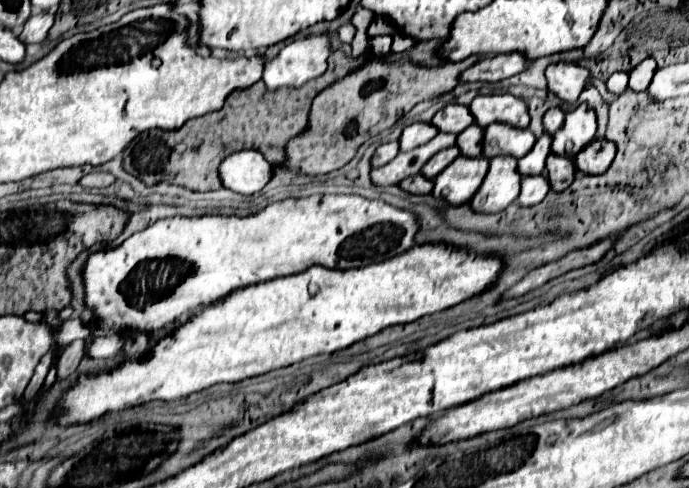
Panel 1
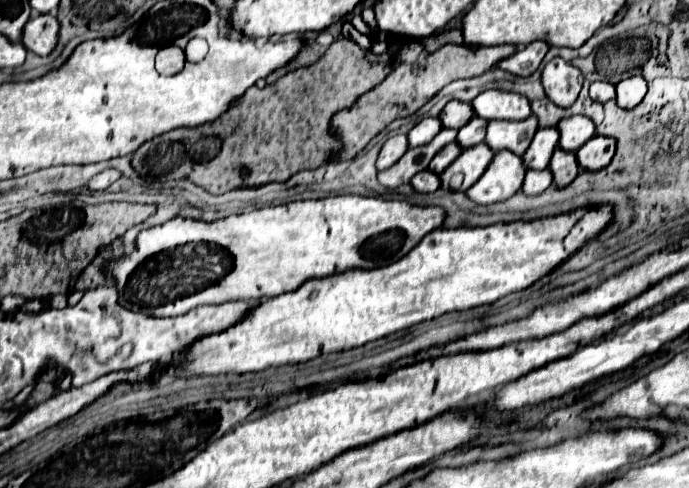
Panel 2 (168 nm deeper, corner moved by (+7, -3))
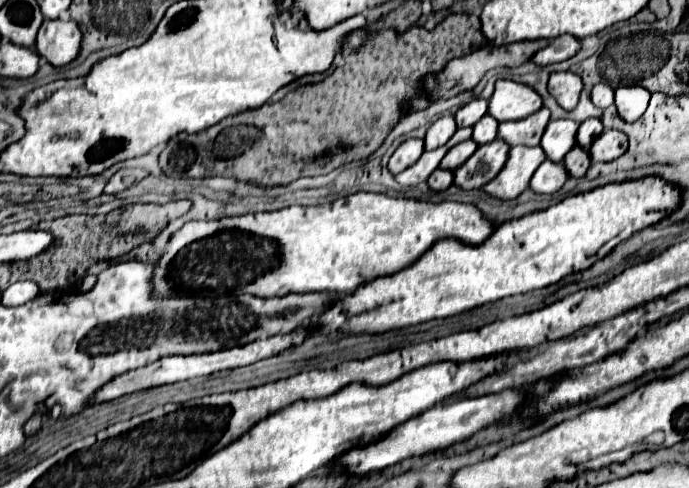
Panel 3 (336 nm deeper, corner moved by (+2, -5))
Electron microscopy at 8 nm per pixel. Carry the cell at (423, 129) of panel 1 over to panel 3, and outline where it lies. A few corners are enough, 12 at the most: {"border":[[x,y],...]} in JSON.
{"border":[[453,115],[439,117],[425,135],[425,151],[445,145],[457,131]]}

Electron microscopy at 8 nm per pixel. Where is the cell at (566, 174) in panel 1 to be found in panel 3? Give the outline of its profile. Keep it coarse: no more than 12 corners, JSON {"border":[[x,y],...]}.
{"border":[[575,145],[563,159],[571,177],[583,177],[591,165],[585,149]]}

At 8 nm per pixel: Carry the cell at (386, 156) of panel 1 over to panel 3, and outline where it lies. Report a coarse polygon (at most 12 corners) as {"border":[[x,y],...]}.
{"border":[[407,139],[391,155],[393,175],[423,155],[423,139]]}

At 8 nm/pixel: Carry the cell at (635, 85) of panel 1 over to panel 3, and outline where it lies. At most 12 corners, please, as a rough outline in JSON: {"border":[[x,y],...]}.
{"border":[[615,89],[615,107],[631,123],[645,113],[649,91]]}

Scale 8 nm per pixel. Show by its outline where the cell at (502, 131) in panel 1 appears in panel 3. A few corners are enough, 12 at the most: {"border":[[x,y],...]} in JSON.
{"border":[[541,107],[527,119],[499,123],[505,143],[539,145],[549,111]]}

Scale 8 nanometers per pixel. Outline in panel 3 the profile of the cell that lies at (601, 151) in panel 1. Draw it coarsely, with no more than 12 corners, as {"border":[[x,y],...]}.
{"border":[[609,129],[589,153],[593,161],[613,161],[627,151],[627,135]]}

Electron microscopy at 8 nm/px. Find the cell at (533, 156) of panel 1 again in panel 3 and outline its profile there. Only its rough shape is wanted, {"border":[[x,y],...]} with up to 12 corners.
{"border":[[569,119],[549,121],[541,147],[561,163],[575,147],[579,125]]}

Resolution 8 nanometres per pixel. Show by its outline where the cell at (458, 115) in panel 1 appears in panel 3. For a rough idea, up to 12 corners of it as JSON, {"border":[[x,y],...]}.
{"border":[[473,99],[455,113],[457,127],[471,127],[487,113],[485,99]]}

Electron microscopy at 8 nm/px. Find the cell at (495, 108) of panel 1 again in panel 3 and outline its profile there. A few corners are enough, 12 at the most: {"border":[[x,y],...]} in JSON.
{"border":[[499,79],[489,99],[497,121],[525,119],[543,99],[529,85]]}

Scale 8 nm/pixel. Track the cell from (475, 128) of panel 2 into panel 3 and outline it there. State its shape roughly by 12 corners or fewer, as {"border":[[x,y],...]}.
{"border":[[485,115],[473,125],[477,145],[491,143],[497,137],[497,121]]}

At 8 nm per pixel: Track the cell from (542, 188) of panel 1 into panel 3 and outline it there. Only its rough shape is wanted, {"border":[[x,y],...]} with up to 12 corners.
{"border":[[547,159],[531,179],[535,193],[559,191],[569,173]]}

